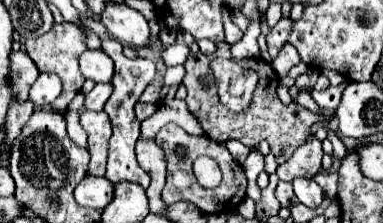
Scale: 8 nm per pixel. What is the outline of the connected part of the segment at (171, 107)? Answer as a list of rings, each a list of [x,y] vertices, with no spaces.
[[[173,97],[169,99],[163,99],[161,103],[159,103],[159,109],[149,117],[149,119],[145,119],[141,125],[141,137],[155,137],[155,133],[163,127],[163,125],[167,125],[169,121],[173,121],[173,123],[177,123],[177,125],[181,125],[187,133],[191,133],[191,135],[203,135],[203,129],[201,129],[201,125],[199,125],[199,121],[195,119],[195,115],[191,115],[189,113],[189,109],[187,109],[187,105],[185,105],[185,101],[175,101]]]

